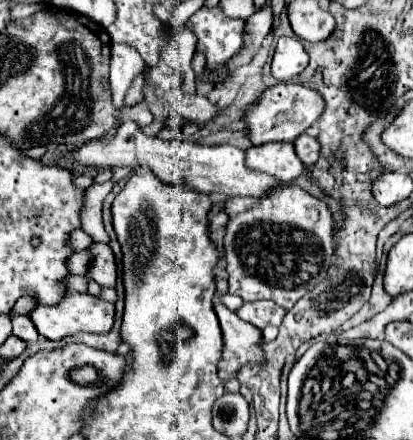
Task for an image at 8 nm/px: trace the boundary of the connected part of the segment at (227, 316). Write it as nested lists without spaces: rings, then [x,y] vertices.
[[[218,302],[214,308],[216,308],[216,316],[220,320],[222,340],[224,340],[222,360],[220,360],[220,378],[226,382],[238,374],[240,366],[264,362],[262,334],[264,334],[264,342],[274,340],[278,336],[278,328],[268,326],[266,330],[260,332],[256,326],[242,322],[224,304]]]

